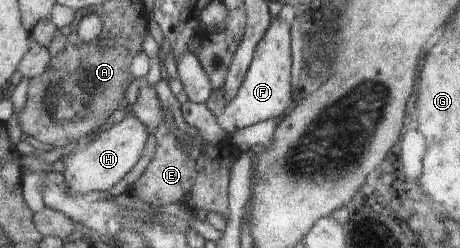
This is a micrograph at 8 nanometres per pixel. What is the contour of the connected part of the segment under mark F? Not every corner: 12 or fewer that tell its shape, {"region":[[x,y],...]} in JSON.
{"region":[[272,20],[239,90],[216,115],[224,133],[292,104],[290,28]]}

